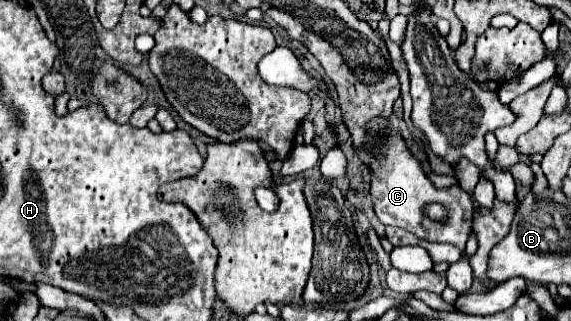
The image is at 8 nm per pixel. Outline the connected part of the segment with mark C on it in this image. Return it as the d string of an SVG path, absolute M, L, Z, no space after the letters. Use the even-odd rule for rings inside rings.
M375 119L375 121L367 123L367 131L369 131L369 141L373 141L377 137L381 141L381 147L375 157L371 157L367 151L357 151L357 155L371 169L371 197L373 197L375 213L381 219L381 223L407 229L413 235L417 235L419 239L429 241L429 243L451 243L457 249L461 249L461 255L465 259L467 257L465 241L469 237L471 223L473 223L473 203L471 203L469 195L461 187L451 187L451 189L433 187L429 177L423 173L419 161L407 149L397 127L391 125L389 121ZM429 203L445 205L447 219L445 221L429 219L423 211L423 207L427 207Z

